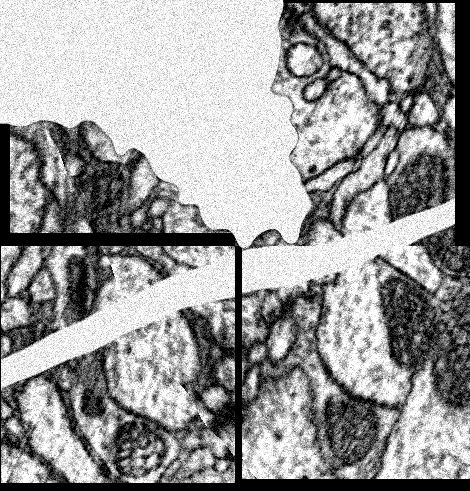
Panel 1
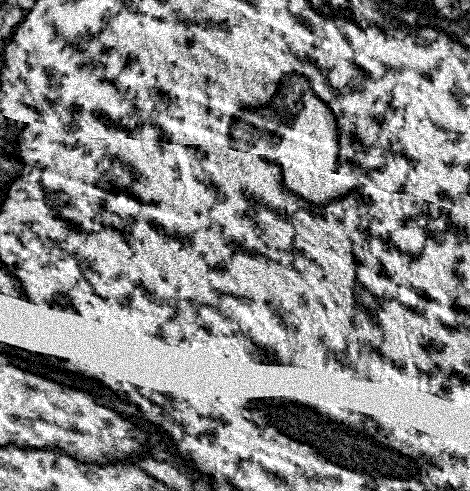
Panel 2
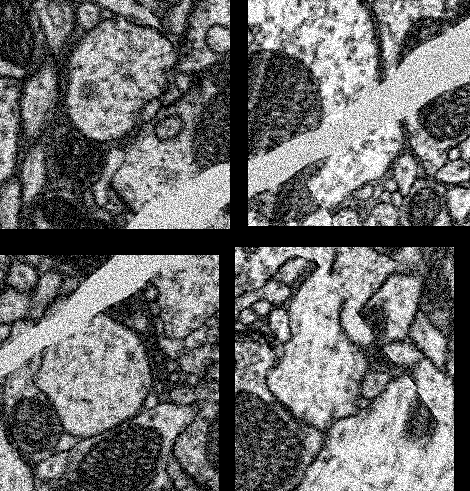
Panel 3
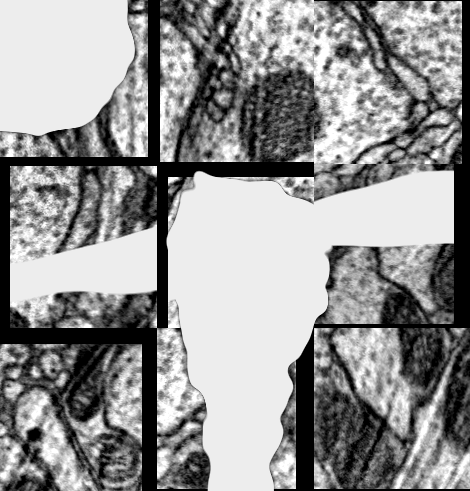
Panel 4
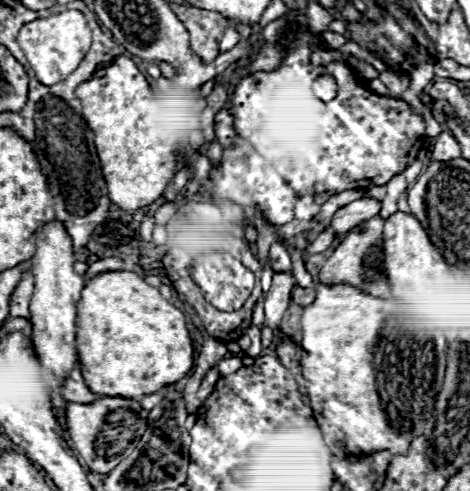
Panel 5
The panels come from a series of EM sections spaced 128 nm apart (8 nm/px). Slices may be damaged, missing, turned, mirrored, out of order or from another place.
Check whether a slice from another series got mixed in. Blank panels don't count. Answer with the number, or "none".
2

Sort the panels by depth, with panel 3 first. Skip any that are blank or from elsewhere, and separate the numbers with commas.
3, 4, 1, 5

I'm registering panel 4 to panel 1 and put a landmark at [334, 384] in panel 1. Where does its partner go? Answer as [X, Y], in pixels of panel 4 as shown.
[345, 404]

